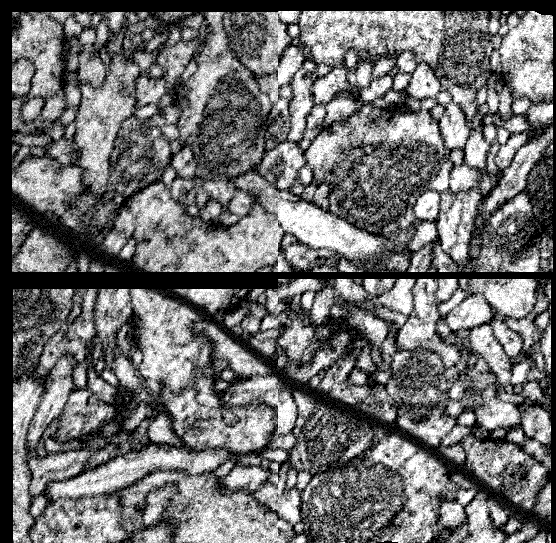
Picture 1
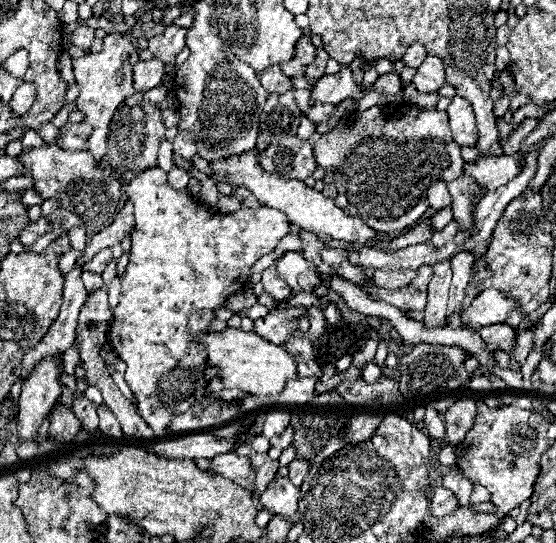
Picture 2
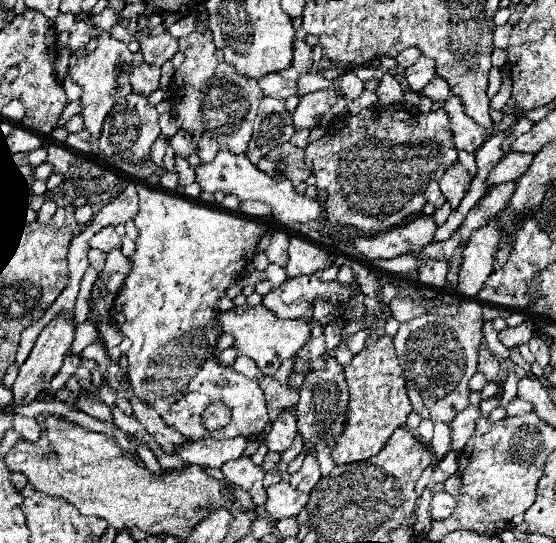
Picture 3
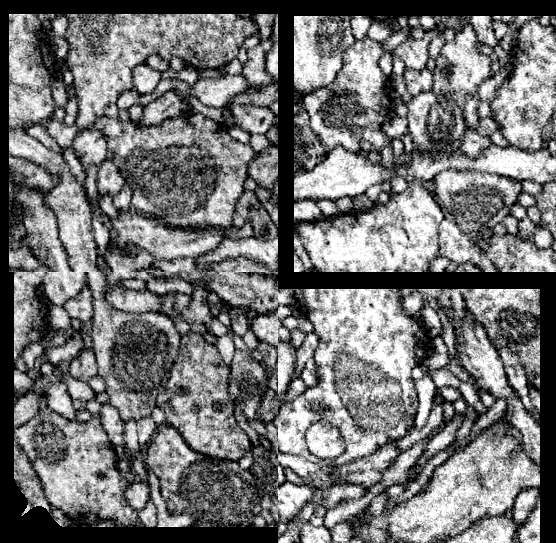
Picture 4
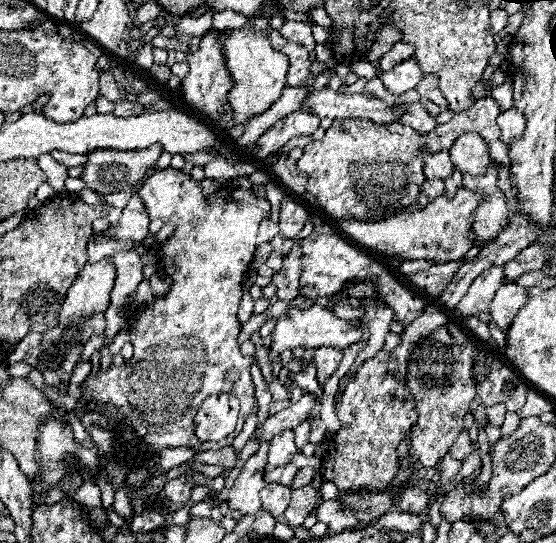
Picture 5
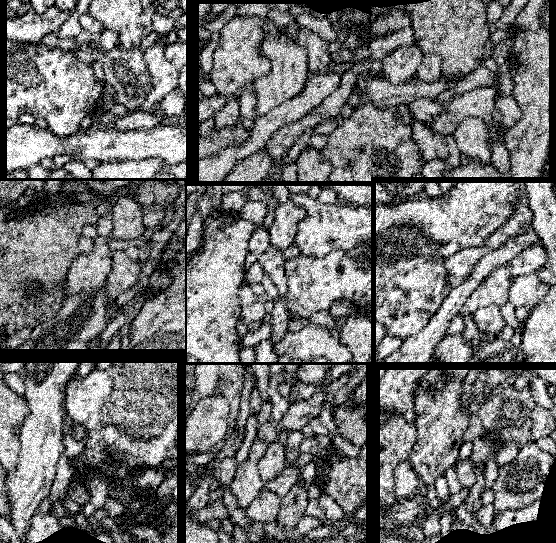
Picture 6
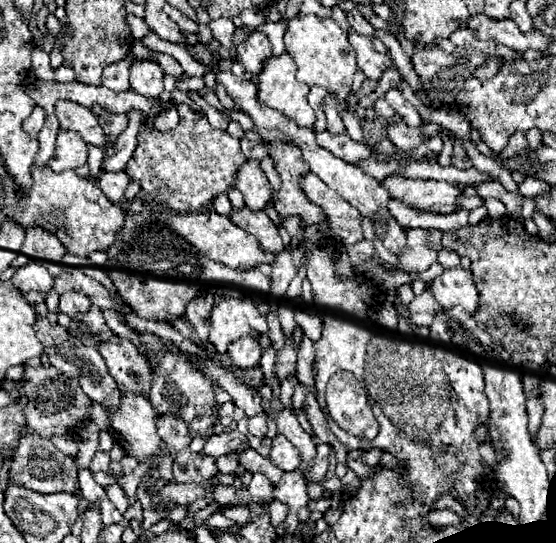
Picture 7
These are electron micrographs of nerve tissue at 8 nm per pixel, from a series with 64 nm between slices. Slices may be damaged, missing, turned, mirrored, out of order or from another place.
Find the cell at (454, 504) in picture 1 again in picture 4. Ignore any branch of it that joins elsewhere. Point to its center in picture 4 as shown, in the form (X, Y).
(138, 495)

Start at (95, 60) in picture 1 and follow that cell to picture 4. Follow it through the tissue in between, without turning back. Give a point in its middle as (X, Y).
(479, 20)

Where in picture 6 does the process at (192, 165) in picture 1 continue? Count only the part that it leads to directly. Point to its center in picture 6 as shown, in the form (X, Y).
(229, 117)

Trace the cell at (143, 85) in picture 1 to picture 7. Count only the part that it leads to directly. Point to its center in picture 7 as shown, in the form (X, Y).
(371, 63)

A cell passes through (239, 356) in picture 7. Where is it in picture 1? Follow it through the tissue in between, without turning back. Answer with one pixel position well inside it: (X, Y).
(333, 427)

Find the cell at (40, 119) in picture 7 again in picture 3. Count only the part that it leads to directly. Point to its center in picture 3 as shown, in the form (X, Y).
(524, 125)

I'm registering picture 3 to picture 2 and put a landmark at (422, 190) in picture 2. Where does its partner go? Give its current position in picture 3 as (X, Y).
(416, 190)

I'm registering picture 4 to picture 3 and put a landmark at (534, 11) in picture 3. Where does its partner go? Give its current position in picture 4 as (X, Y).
(29, 21)

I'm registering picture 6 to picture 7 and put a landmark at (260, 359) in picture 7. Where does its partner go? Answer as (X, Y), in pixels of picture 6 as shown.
(294, 374)

